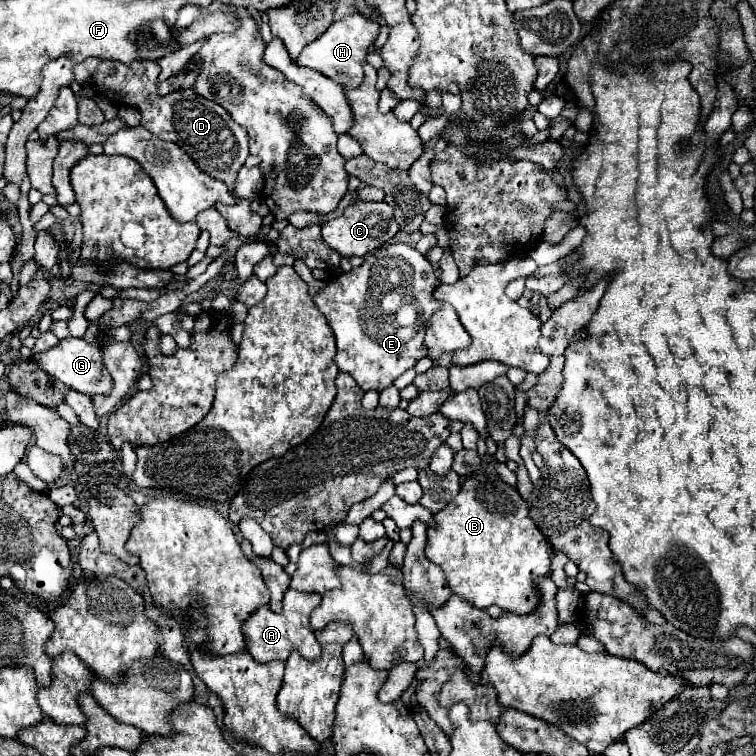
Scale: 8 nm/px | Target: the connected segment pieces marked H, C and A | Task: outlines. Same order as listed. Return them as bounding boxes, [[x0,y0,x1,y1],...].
[[300,14,378,86],[322,202,398,256],[242,588,322,664]]

